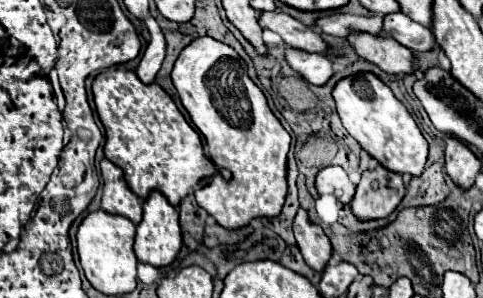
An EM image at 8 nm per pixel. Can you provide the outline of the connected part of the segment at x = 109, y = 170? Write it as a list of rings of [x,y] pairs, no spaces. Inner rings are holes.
[[[106,157],[100,161],[100,169],[102,169],[102,179],[104,179],[102,209],[106,209],[108,213],[124,215],[132,223],[140,223],[140,219],[142,219],[142,199],[134,191],[130,191],[128,183],[124,181],[122,169],[116,167]]]

